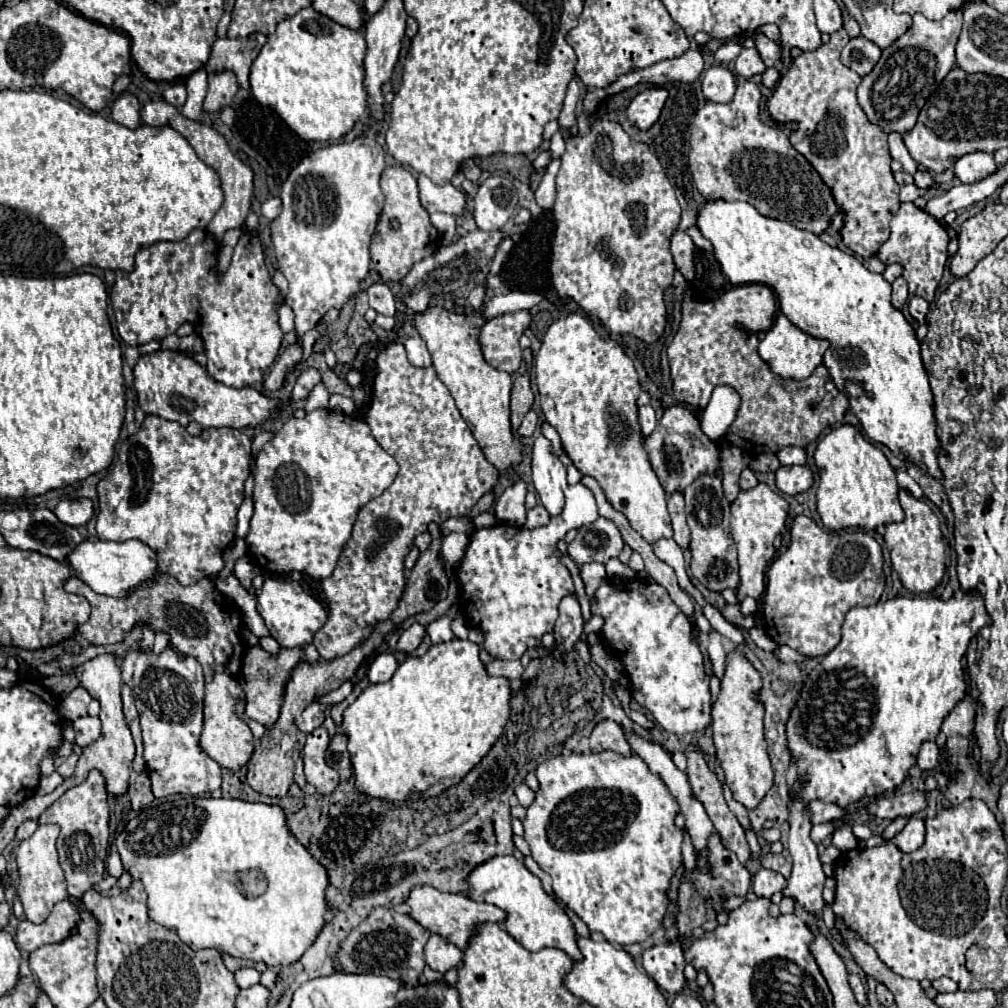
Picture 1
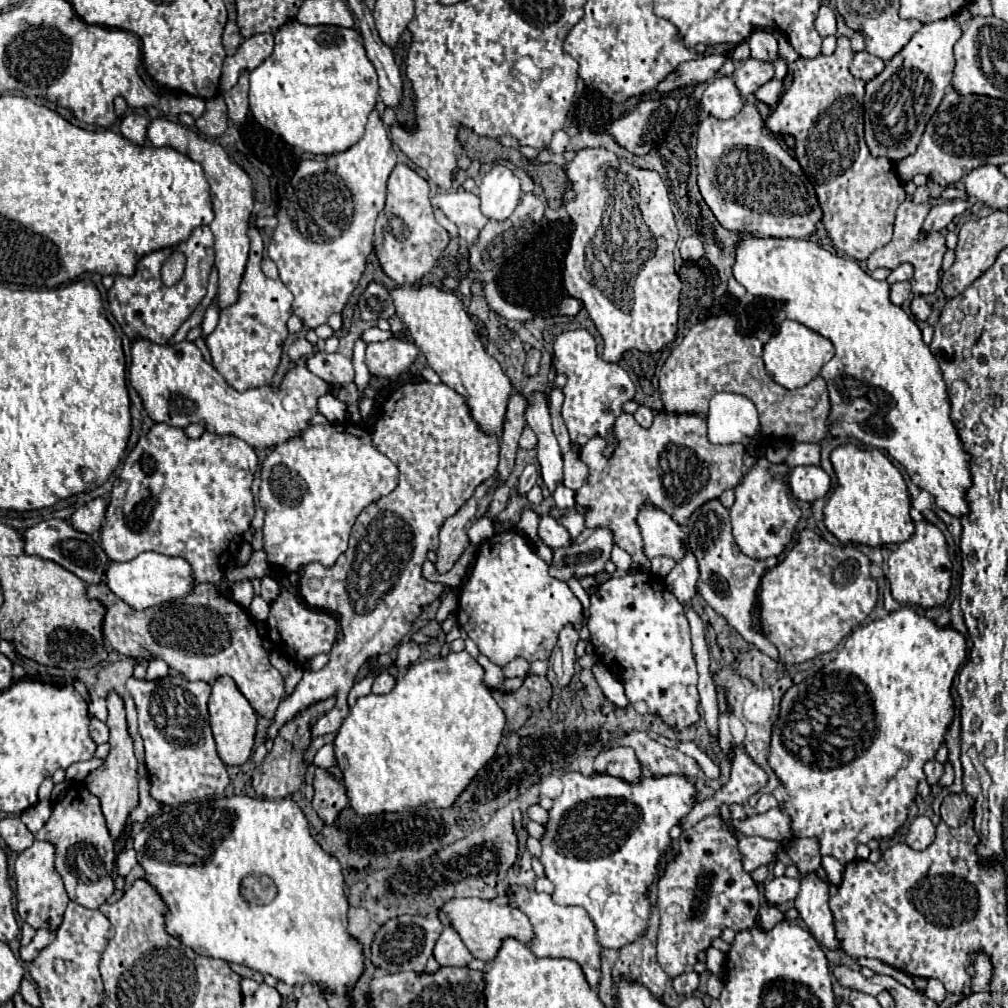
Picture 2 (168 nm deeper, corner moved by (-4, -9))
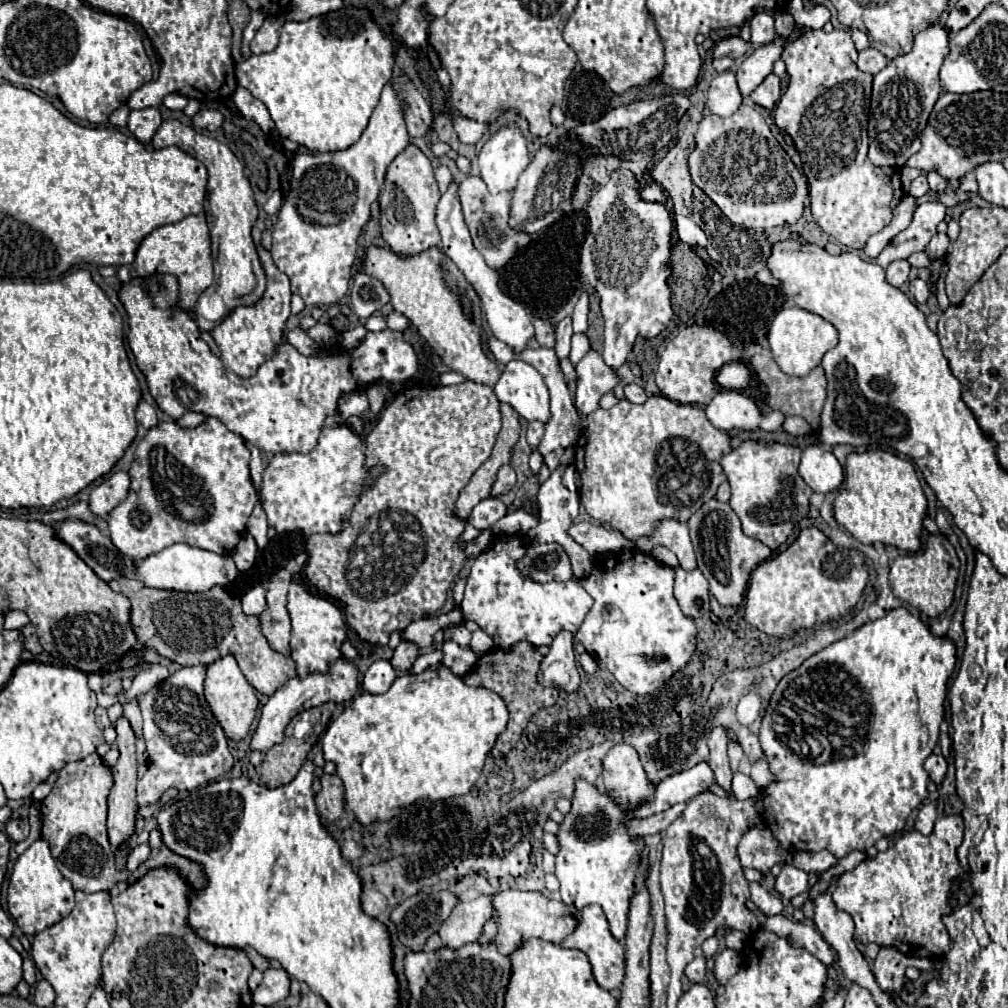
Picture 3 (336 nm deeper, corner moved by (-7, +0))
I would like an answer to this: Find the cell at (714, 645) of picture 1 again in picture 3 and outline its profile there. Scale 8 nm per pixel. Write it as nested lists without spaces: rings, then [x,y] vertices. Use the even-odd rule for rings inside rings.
[[[729,742],[729,762],[731,762],[731,770],[737,772],[737,766],[739,766],[739,760],[743,756],[743,750],[737,742]]]

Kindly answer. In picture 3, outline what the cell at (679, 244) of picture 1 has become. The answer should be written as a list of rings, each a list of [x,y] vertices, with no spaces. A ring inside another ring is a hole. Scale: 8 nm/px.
[[[675,214],[675,230],[677,230],[677,236],[679,240],[683,240],[685,244],[689,246],[707,246],[707,236],[705,232],[687,216],[681,216],[681,214]]]

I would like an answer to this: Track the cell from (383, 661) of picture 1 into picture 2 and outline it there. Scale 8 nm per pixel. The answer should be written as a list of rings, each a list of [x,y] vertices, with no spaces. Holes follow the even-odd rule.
[[[380,673],[376,679],[374,679],[374,685],[372,685],[372,693],[390,693],[392,687],[396,685],[396,677],[392,677],[390,673]]]

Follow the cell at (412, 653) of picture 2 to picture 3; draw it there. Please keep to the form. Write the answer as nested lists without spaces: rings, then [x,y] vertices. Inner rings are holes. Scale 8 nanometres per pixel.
[[[399,642],[399,646],[395,648],[395,652],[393,652],[393,658],[391,658],[391,666],[395,668],[395,670],[399,670],[401,674],[405,674],[405,672],[411,672],[411,666],[413,666],[413,662],[417,660],[417,656],[419,656],[419,650],[417,650],[417,646],[413,646],[413,642]]]

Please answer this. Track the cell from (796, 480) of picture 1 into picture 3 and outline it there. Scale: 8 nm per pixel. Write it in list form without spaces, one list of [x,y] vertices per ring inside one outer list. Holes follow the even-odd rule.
[[[817,444],[803,450],[799,474],[811,486],[811,490],[819,494],[833,492],[843,482],[843,468],[839,470],[839,460],[831,450],[825,450]]]

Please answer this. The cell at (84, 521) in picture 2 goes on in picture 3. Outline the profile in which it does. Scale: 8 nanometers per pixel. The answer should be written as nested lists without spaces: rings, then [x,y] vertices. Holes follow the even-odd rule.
[[[119,470],[91,492],[89,508],[93,510],[93,514],[107,518],[109,512],[127,498],[127,492],[129,492],[129,474],[125,470]]]

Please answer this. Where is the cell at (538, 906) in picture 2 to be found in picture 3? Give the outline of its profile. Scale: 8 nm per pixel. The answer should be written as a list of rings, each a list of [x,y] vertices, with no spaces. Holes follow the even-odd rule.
[[[587,906],[587,908],[581,908],[577,914],[581,918],[579,926],[575,928],[573,934],[569,934],[561,942],[561,946],[563,948],[577,948],[577,950],[587,954],[587,958],[589,958],[589,962],[593,966],[593,976],[595,976],[595,980],[597,980],[597,984],[601,988],[605,988],[609,992],[621,988],[623,976],[625,976],[625,948],[613,938],[601,906]]]

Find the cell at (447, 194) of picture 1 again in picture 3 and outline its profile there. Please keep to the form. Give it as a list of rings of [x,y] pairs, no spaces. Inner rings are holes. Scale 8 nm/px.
[[[469,176],[467,180],[461,182],[461,204],[463,204],[463,214],[465,214],[465,224],[471,232],[475,248],[481,252],[485,258],[487,266],[493,270],[503,268],[519,248],[527,246],[533,236],[527,232],[519,232],[509,226],[509,210],[511,210],[511,198],[513,190],[509,192],[499,192],[499,194],[489,194],[485,182],[479,176]]]

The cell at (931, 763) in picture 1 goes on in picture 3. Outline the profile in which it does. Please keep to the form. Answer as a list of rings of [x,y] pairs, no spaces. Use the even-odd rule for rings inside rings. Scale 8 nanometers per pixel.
[[[931,754],[925,760],[925,770],[935,784],[941,784],[945,778],[945,772],[947,772],[947,762],[942,755]]]

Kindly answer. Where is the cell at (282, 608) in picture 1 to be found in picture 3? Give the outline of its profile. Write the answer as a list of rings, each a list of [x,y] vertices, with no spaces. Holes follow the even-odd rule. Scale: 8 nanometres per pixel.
[[[293,584],[289,588],[289,614],[291,614],[291,626],[293,626],[293,638],[291,638],[291,658],[297,662],[297,672],[301,678],[317,672],[327,674],[329,666],[343,658],[341,646],[347,640],[347,624],[341,610],[327,598],[315,596],[309,590],[305,590],[299,584]]]

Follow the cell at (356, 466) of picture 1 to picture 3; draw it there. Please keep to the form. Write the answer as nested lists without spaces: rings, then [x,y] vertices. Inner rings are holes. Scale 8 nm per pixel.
[[[347,426],[337,428],[323,428],[319,436],[319,444],[311,454],[279,454],[273,456],[273,460],[267,464],[263,474],[263,498],[265,498],[265,512],[269,518],[269,526],[273,526],[277,532],[291,532],[301,530],[305,536],[311,536],[315,532],[337,532],[347,526],[345,518],[351,514],[353,504],[359,496],[359,492],[375,480],[377,474],[381,474],[381,466],[365,470],[365,452],[363,452],[363,440]]]

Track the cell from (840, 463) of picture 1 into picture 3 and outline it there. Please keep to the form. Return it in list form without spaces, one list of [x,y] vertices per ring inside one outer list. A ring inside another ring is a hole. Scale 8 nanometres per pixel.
[[[881,449],[867,450],[863,454],[849,454],[847,470],[845,470],[845,490],[839,490],[835,498],[835,520],[851,532],[863,544],[891,544],[905,552],[919,552],[921,550],[921,532],[923,532],[923,518],[927,514],[927,498],[921,488],[921,482],[914,464],[901,458],[891,451]]]

